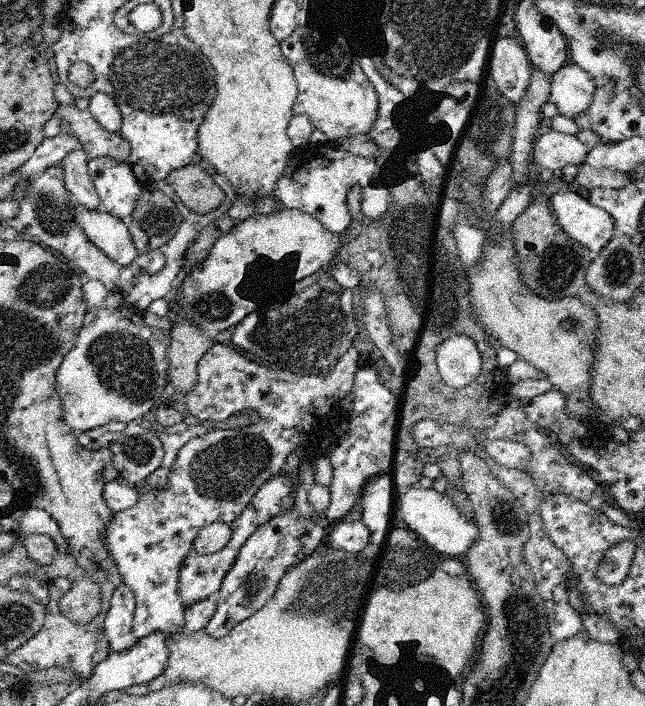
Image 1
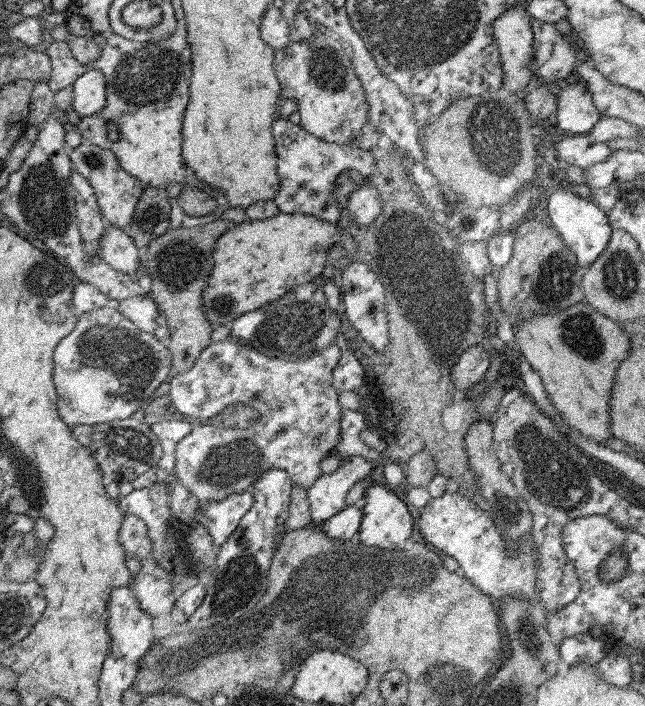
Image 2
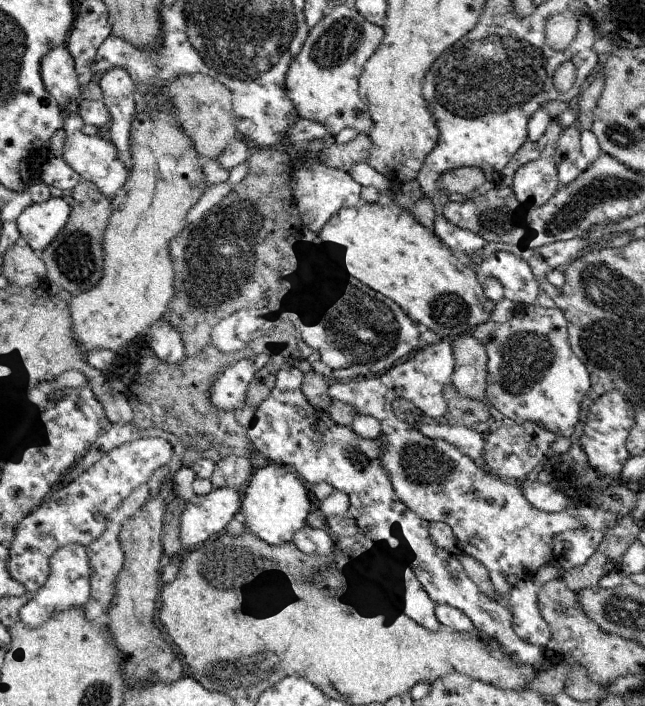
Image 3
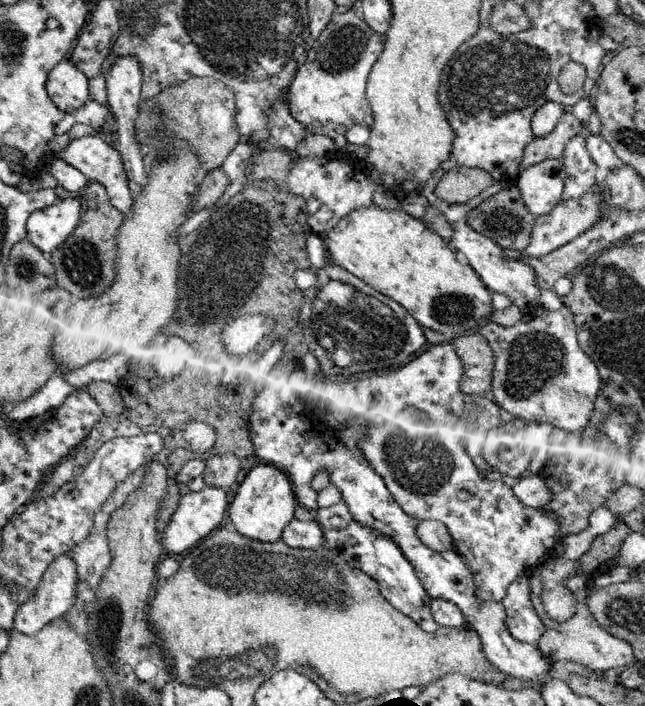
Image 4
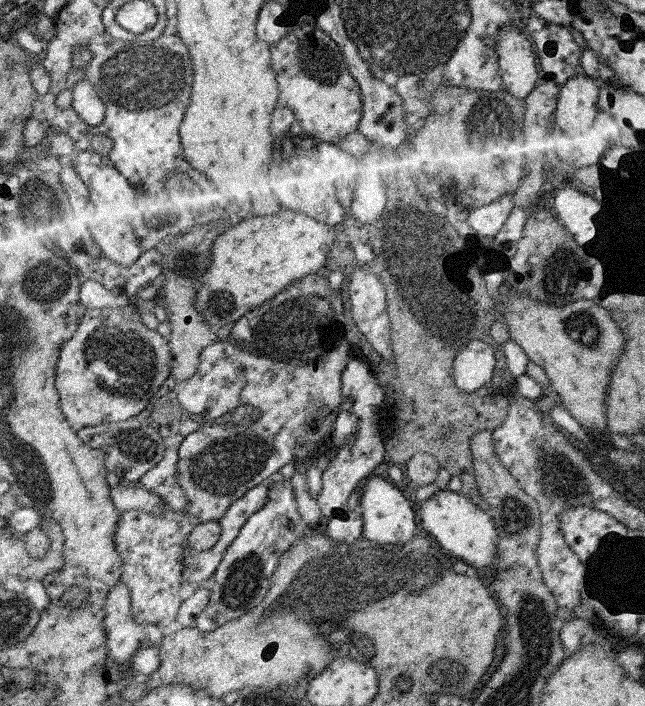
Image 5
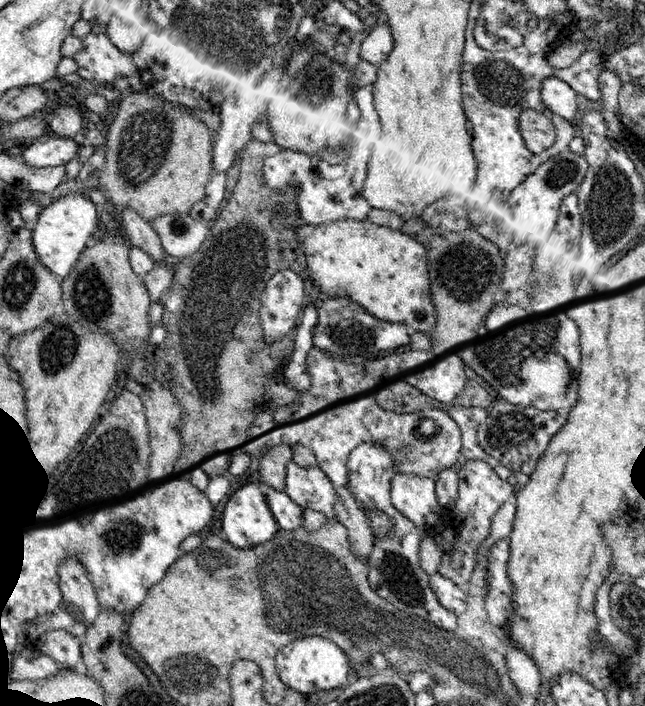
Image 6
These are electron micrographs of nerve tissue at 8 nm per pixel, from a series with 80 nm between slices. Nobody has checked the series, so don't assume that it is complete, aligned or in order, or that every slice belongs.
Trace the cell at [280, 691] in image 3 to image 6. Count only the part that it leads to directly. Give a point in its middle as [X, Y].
[311, 664]

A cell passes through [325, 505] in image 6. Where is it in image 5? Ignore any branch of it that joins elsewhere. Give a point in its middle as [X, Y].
[352, 465]

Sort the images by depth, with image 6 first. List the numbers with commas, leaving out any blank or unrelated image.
6, 2, 5, 1, 4, 3

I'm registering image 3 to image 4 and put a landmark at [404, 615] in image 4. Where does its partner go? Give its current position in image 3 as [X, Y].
[411, 617]

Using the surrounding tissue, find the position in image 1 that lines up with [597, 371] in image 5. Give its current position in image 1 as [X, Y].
[589, 371]

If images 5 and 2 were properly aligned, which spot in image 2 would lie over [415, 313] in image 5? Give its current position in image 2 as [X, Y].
[410, 314]

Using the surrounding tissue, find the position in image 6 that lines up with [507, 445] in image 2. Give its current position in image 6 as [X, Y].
[138, 457]

